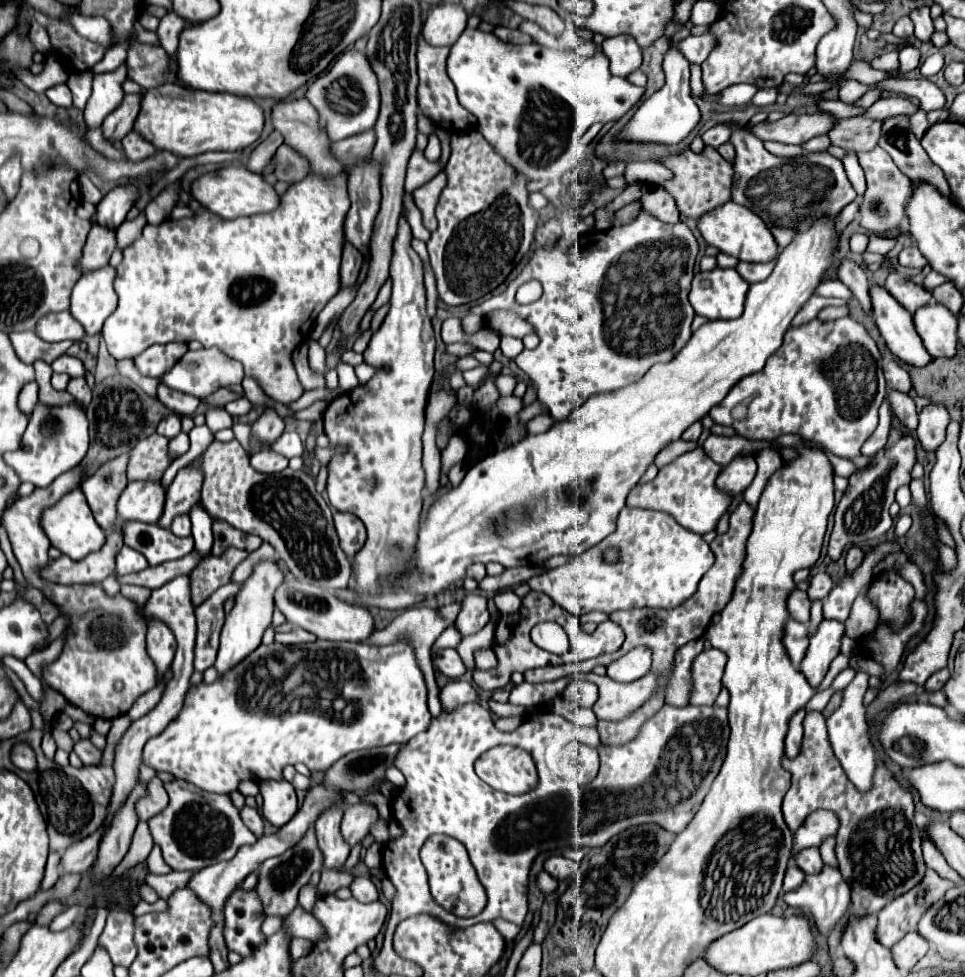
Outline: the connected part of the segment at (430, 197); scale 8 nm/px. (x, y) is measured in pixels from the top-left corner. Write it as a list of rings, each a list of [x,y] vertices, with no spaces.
[[[441,171],[429,183],[425,183],[419,189],[415,189],[413,195],[411,195],[413,201],[415,201],[415,205],[417,205],[417,209],[423,213],[423,225],[429,231],[435,231],[437,229],[435,207],[437,207],[437,201],[439,201],[439,195],[441,195],[443,187],[445,187],[445,173]]]

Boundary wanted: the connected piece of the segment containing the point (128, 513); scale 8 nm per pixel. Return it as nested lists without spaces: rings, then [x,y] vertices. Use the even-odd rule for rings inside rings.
[[[137,481],[129,483],[117,501],[117,513],[123,521],[157,523],[165,505],[161,483]]]

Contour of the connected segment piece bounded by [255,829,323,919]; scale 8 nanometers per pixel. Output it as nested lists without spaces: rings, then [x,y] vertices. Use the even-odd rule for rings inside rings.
[[[309,829],[309,833],[289,851],[285,851],[279,857],[267,859],[259,867],[259,883],[255,887],[261,903],[263,903],[263,913],[265,917],[281,917],[285,919],[295,907],[297,907],[297,895],[303,885],[309,883],[313,871],[319,871],[323,867],[323,857],[321,851],[317,849],[317,839],[315,831]]]

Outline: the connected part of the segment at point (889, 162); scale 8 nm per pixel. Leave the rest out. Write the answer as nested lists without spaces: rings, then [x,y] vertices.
[[[875,147],[873,151],[859,153],[859,165],[865,171],[867,177],[867,191],[863,195],[861,203],[861,225],[869,231],[889,231],[889,229],[899,229],[903,215],[905,215],[905,205],[909,199],[909,177],[905,177],[895,161],[889,157],[889,153],[881,147]]]

